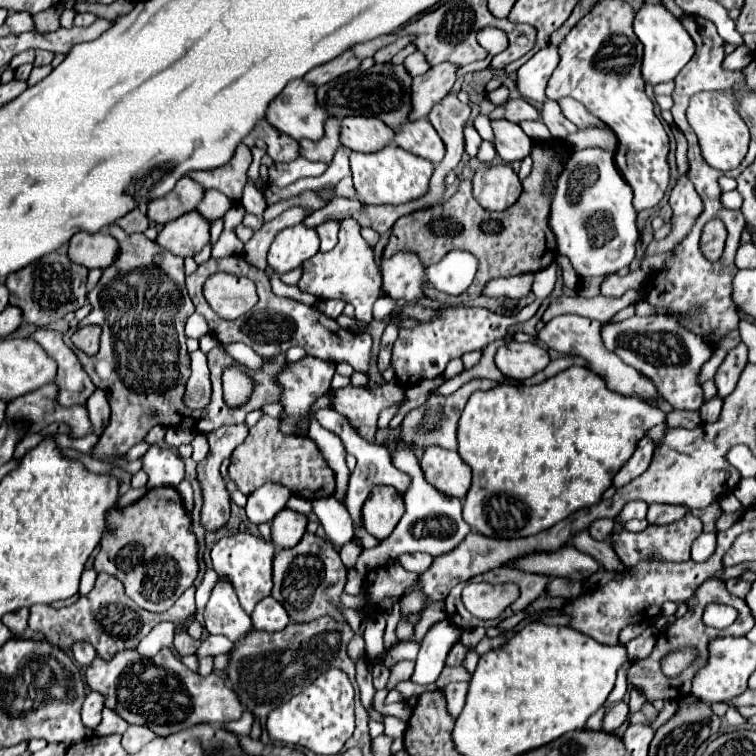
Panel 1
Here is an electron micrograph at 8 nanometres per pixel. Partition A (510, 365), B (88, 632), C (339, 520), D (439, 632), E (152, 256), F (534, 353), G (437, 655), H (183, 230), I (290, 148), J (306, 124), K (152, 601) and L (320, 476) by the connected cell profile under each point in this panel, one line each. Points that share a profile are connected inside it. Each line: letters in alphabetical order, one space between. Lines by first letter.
A F
B
C
D G
E
H
I
J
K
L

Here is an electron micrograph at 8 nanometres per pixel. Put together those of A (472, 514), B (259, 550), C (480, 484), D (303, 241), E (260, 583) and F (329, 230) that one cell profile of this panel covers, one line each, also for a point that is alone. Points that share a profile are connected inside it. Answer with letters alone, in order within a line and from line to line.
A C
B E
D
F

